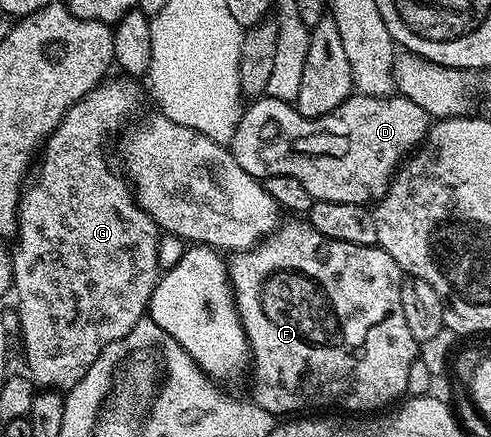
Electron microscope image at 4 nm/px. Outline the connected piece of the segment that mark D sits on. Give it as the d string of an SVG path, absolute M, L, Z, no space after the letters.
M269 96L259 97L251 101L254 102L251 106L249 103L245 107L242 121L238 123L238 131L232 143L234 159L240 168L244 168L244 172L256 180L274 174L289 174L304 186L314 200L320 202L357 206L370 204L370 201L373 203L389 190L400 163L407 157L405 154L410 149L413 151L425 139L428 115L424 108L401 96L389 100L362 96L357 100L358 111L350 122L350 135L332 135L326 142L326 158L321 158L310 151L308 139L300 139L295 146L290 139L291 103L277 102Z

